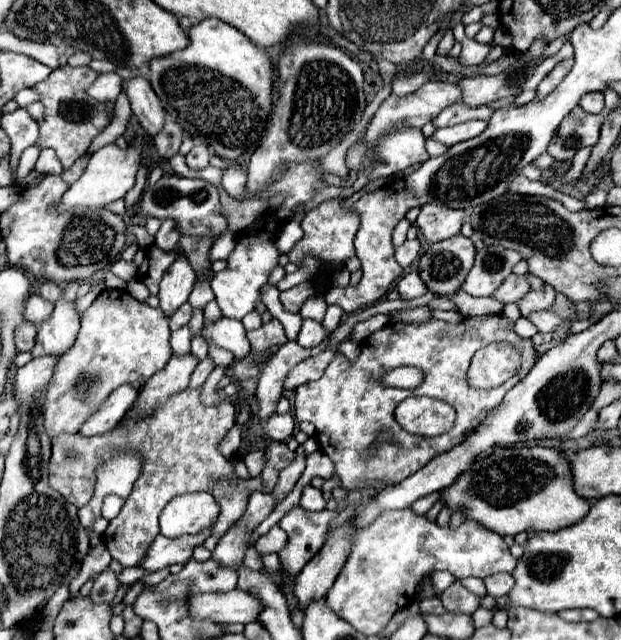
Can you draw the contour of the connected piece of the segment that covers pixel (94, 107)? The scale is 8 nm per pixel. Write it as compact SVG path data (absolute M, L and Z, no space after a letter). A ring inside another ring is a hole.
M62 66L52 70L52 74L46 80L34 86L34 90L40 94L40 102L44 104L44 118L38 122L40 136L36 146L54 148L64 170L68 170L80 156L86 154L92 140L110 122L112 108L108 104L100 104L90 96L86 96L86 88L96 80L96 76L98 74L88 66L82 66L82 68ZM64 108L66 108L66 116L64 116Z

